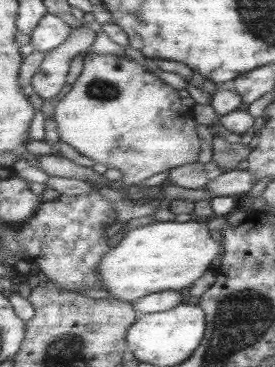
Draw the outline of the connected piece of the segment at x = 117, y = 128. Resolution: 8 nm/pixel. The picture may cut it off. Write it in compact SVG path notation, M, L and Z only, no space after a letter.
M86 50L84 69L70 91L56 104L53 119L57 123L59 138L64 143L94 163L102 163L107 169L119 169L122 172L122 183L132 190L152 175L197 163L203 140L196 131L193 110L184 107L180 98L177 89L144 69L132 58L98 55Z

